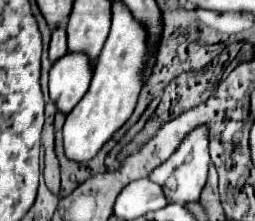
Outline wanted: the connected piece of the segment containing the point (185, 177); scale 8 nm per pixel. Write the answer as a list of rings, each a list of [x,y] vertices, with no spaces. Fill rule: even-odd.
[[[199,128],[193,130],[187,140],[183,140],[183,144],[179,146],[179,150],[173,154],[173,158],[169,158],[165,164],[157,166],[151,174],[149,180],[157,182],[163,192],[165,198],[169,200],[169,204],[191,204],[197,202],[201,196],[201,190],[207,182],[207,168],[209,168],[209,148],[207,148],[207,130]]]

